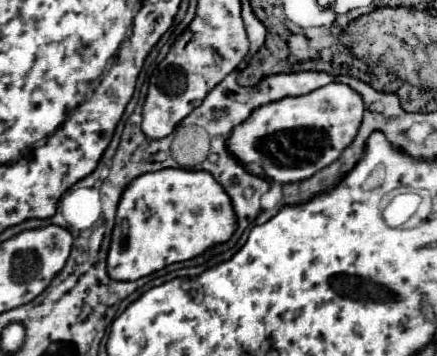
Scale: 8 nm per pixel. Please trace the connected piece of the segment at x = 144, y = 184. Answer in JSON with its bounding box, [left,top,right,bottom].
[107,168,235,280]

